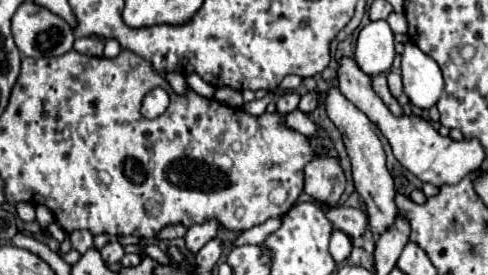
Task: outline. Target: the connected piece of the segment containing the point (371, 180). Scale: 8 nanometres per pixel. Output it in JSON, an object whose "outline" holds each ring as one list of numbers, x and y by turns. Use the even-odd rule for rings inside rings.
{"outline":[[331,86,327,90,325,96,325,112,329,116,329,120,339,128,343,142,347,146,347,154,351,158,351,166,353,166,353,182,355,188,359,192,359,196,365,198,367,202,367,210,369,210,369,230,373,234,381,234,383,228,387,228,387,224,391,224,391,220,395,220,395,188,393,188,393,176,389,174,389,170,385,168,385,152,383,146,377,138,377,134,373,132,373,122,355,106,351,104,337,86]]}

